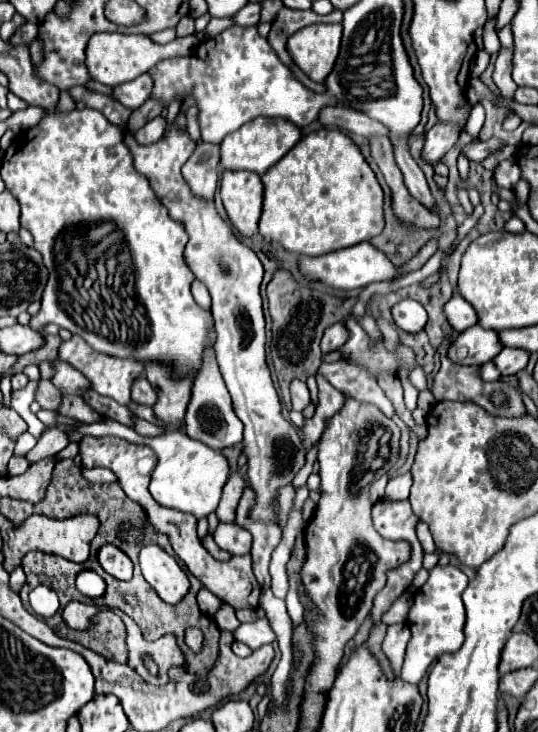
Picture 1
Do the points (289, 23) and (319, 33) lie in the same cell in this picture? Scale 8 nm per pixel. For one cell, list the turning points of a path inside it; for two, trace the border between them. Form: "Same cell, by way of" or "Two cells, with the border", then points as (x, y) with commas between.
Two cells, with the border (324, 83), (314, 82), (302, 72), (302, 69), (292, 60), (287, 49), (287, 43), (298, 30), (306, 26), (317, 23), (341, 23)

